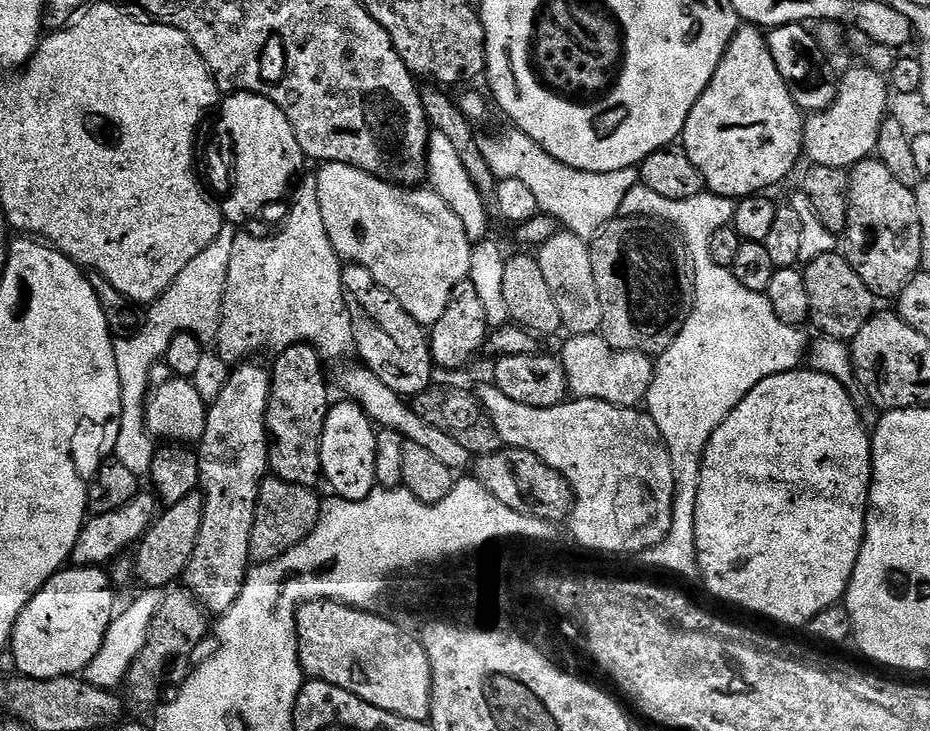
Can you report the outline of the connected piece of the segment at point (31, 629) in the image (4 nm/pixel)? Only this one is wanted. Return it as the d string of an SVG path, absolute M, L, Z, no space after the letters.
M68 566L49 578L40 592L34 594L30 602L26 602L22 614L18 614L18 622L14 626L10 641L10 655L15 671L21 676L29 676L31 680L41 680L76 676L87 670L98 650L102 650L106 630L117 607L111 588L114 588L113 581L109 573L100 566L95 568Z

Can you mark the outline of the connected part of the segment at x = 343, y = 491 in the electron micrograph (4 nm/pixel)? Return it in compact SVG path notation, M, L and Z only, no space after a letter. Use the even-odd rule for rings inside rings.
M333 403L328 410L326 426L322 430L322 476L342 500L365 500L377 487L374 474L377 429L357 404Z

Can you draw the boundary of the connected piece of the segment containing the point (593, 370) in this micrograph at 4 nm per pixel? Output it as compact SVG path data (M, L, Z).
M572 336L558 352L558 358L564 364L564 379L568 381L568 391L577 400L601 400L614 406L634 408L645 403L654 371L653 357L641 352L620 352L610 346L603 336Z

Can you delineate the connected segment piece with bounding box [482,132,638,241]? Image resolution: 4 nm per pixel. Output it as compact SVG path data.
M516 132L512 134L509 140L484 140L482 144L484 156L488 160L492 172L497 178L503 178L507 175L518 178L518 182L530 186L534 198L538 198L538 206L541 213L546 216L553 216L559 220L561 229L570 231L576 236L580 236L586 241L591 241L602 229L605 228L611 220L620 216L620 207L626 199L626 193L638 183L638 172L636 168L627 168L626 170L614 170L613 172L583 172L574 170L546 154L542 146L534 142L525 132Z

